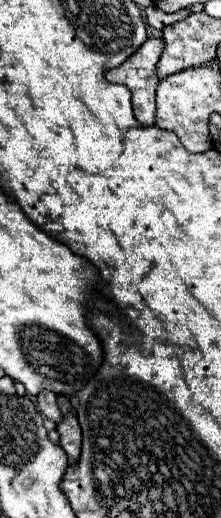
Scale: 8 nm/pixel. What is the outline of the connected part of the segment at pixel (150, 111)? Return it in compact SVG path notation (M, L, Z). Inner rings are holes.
M147 38L131 58L105 72L105 78L111 84L125 84L131 90L135 118L145 126L155 124L155 92L159 84L155 66L161 58L161 52L163 40Z

